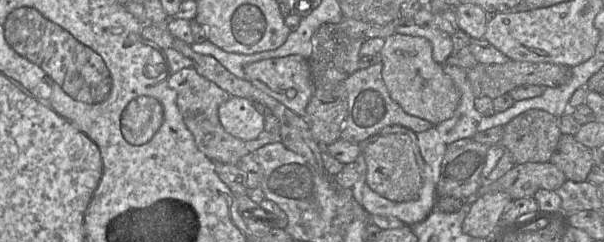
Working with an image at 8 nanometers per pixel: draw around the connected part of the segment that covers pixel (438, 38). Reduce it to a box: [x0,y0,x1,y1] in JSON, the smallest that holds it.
[396,22,452,63]

